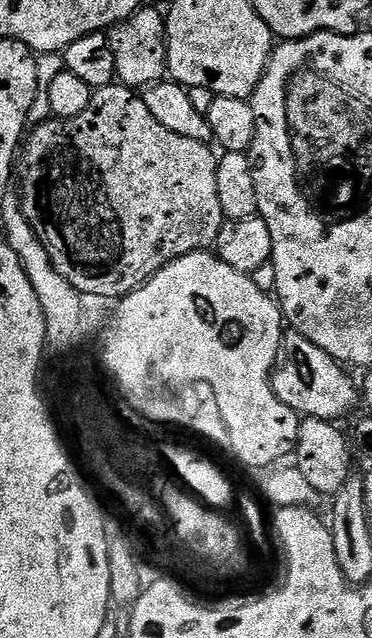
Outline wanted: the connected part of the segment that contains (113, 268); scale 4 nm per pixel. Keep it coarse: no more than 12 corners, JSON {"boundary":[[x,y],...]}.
{"boundary":[[128,85],[23,145],[21,206],[82,295],[227,220],[218,154]]}

